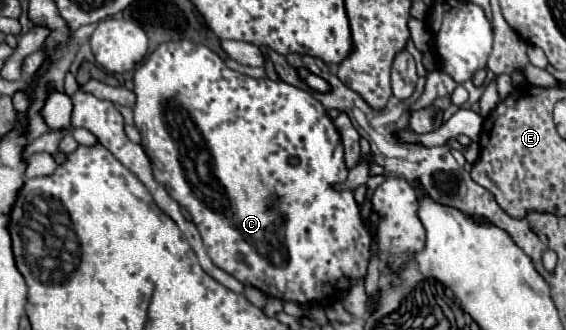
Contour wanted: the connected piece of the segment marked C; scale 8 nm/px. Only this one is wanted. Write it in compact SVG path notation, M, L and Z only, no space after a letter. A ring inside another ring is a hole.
M179 40L179 42L163 42L159 48L137 68L135 72L135 94L137 94L137 104L133 108L135 112L135 126L141 132L141 146L147 152L155 180L165 186L169 196L183 204L183 208L191 214L191 220L201 232L203 244L207 248L209 258L213 264L233 278L237 278L243 286L255 286L269 298L279 298L281 302L295 302L301 306L311 306L311 304L321 304L321 306L331 306L339 298L339 288L337 282L341 278L349 278L351 282L363 280L367 276L367 266L371 260L371 242L379 244L379 258L387 264L389 272L401 270L405 266L405 258L409 254L417 254L417 250L425 248L425 226L421 226L421 220L417 218L417 190L403 178L387 178L381 186L371 196L371 212L379 216L377 226L367 218L361 218L361 204L357 204L355 196L351 190L337 192L333 190L333 184L345 182L349 170L345 166L345 154L343 154L343 144L341 144L341 134L335 128L335 124L329 120L323 104L315 100L307 90L301 90L297 86L291 86L287 82L275 82L269 78L249 78L245 74L239 74L231 68L225 66L225 62L211 52L203 44L195 44L189 40ZM287 156L297 156L299 164L291 166L287 164Z

